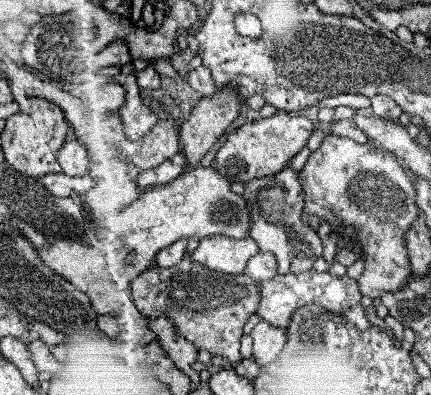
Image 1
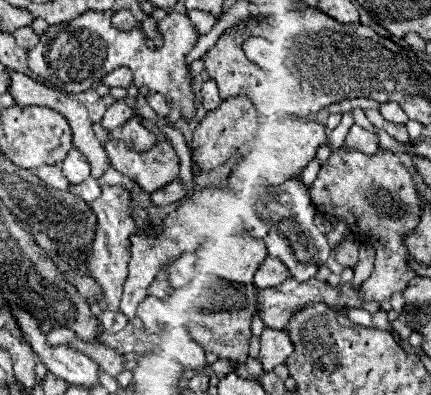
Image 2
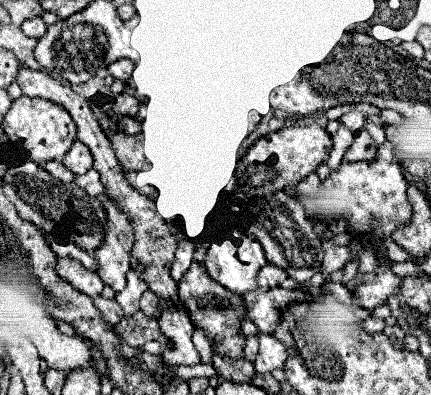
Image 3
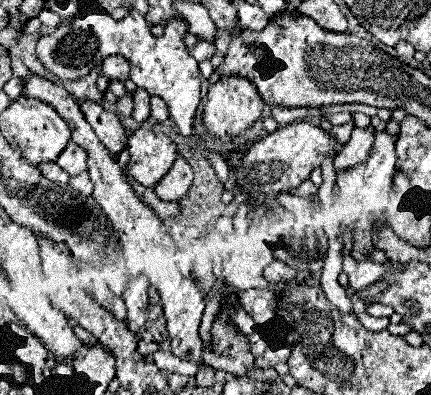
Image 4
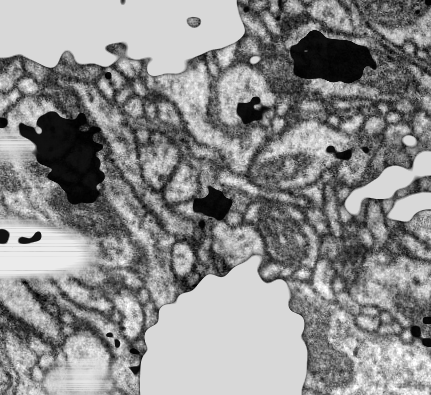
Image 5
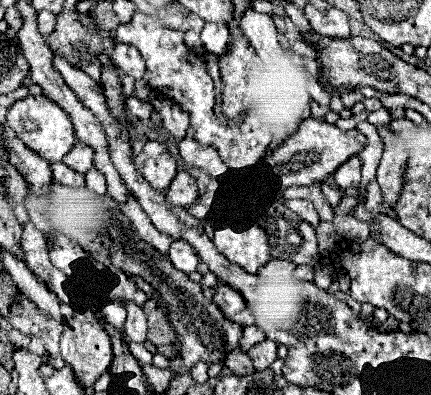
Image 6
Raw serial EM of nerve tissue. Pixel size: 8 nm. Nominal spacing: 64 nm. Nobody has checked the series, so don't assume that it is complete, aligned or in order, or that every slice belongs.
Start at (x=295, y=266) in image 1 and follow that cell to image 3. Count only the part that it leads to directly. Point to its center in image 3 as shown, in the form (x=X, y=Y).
(x=281, y=223)

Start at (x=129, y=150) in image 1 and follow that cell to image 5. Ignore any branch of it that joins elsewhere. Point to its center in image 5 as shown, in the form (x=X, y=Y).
(x=159, y=158)

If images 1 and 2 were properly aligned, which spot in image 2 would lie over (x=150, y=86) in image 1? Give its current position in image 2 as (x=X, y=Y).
(x=155, y=107)

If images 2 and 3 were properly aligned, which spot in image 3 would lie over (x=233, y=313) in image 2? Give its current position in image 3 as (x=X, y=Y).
(x=231, y=320)

